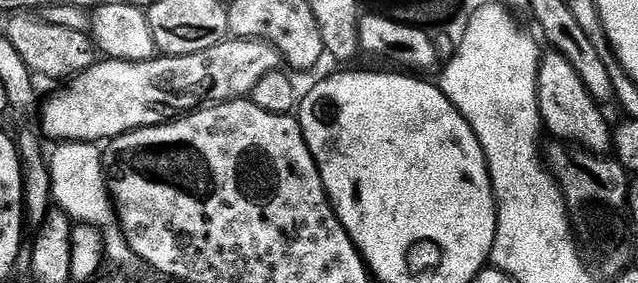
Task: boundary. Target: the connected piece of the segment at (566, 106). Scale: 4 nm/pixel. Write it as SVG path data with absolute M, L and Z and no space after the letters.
M549 52L539 67L539 117L552 139L574 144L596 152L607 152L613 146L613 126L607 123L600 103L587 91L577 68L561 53Z

